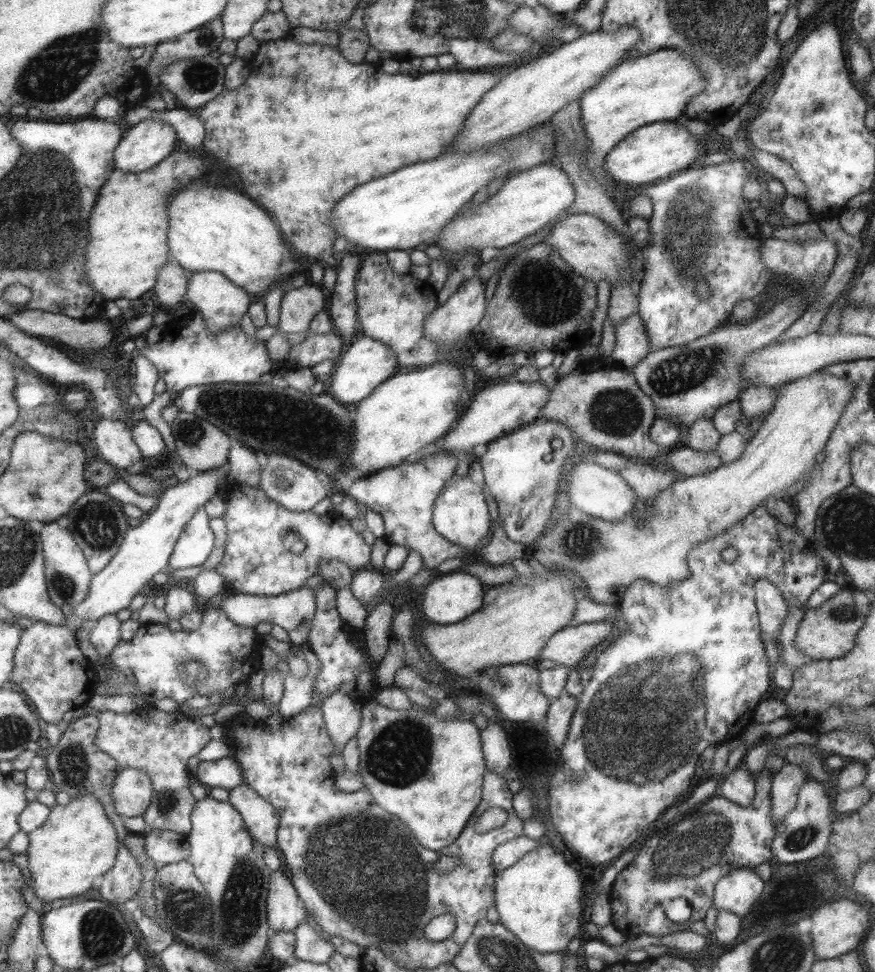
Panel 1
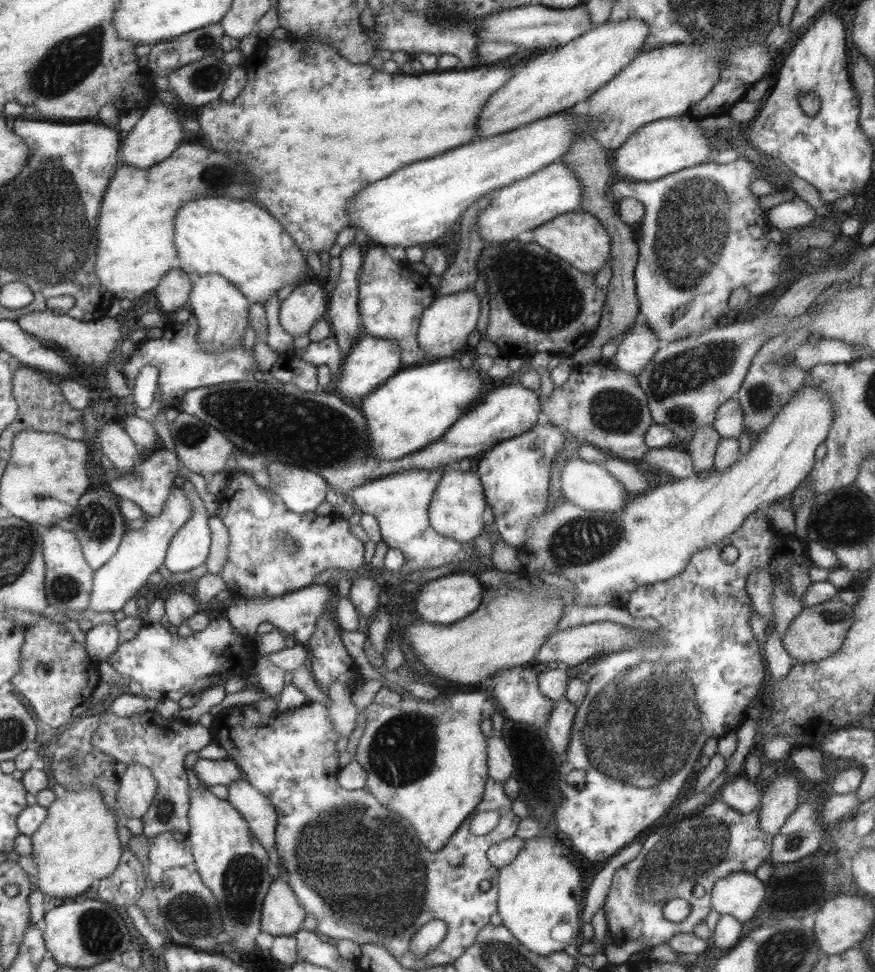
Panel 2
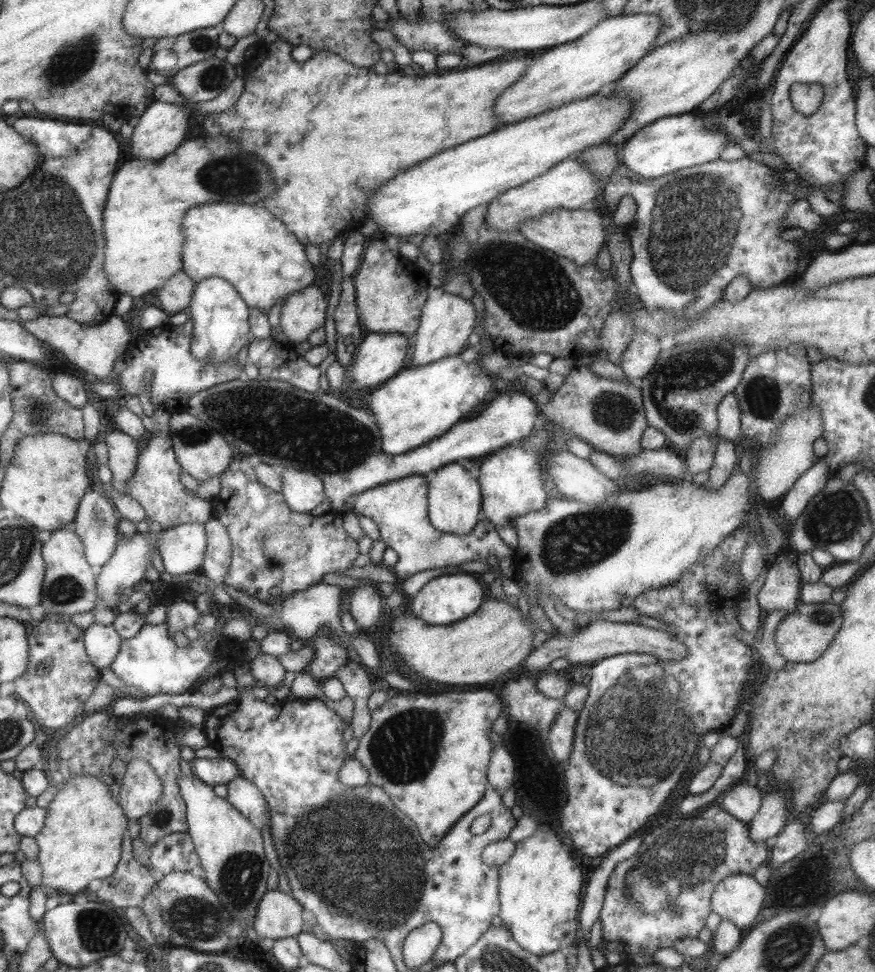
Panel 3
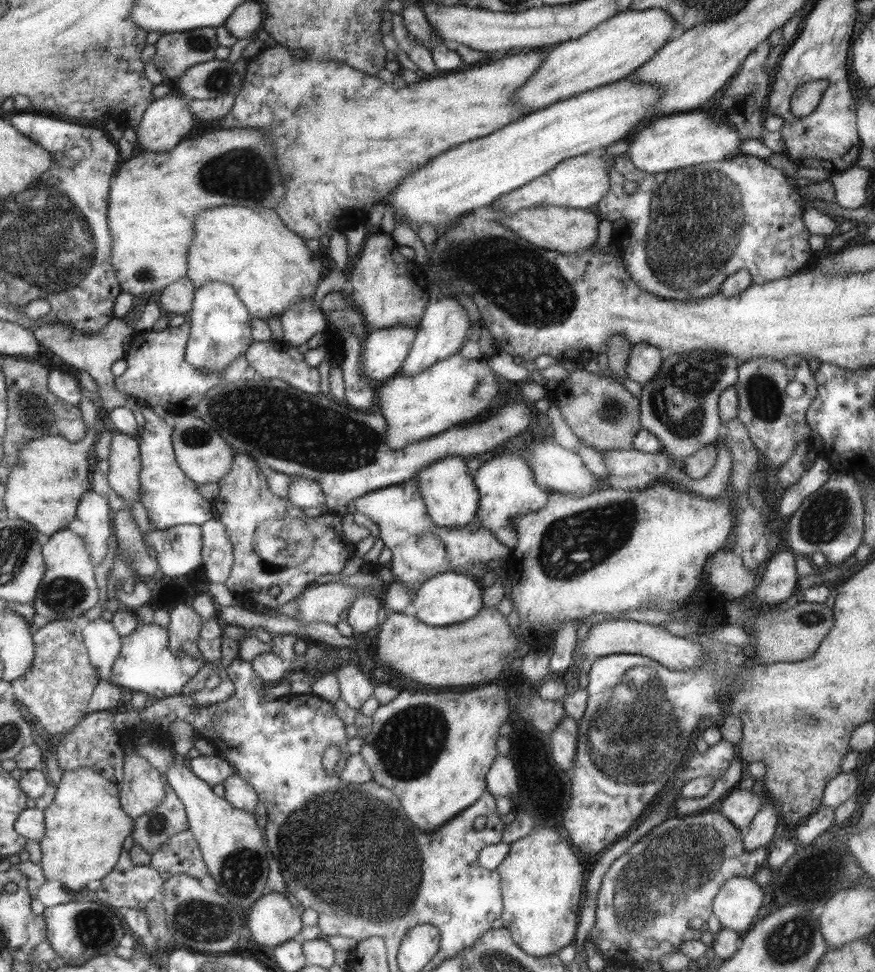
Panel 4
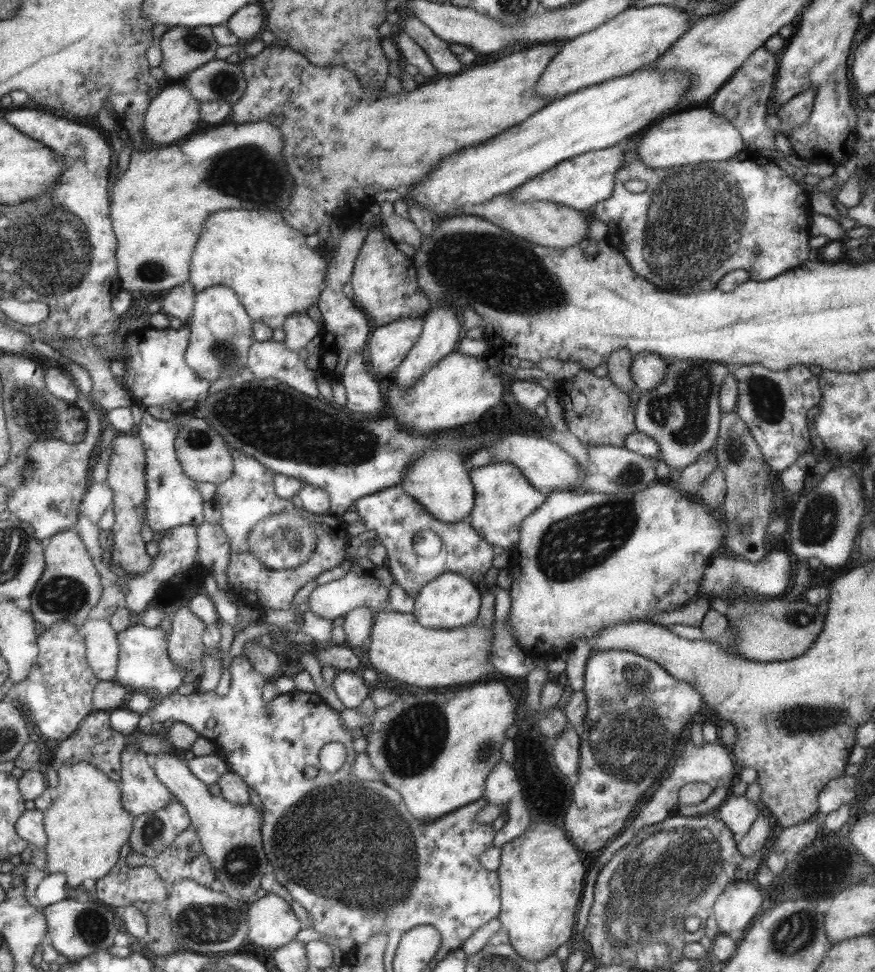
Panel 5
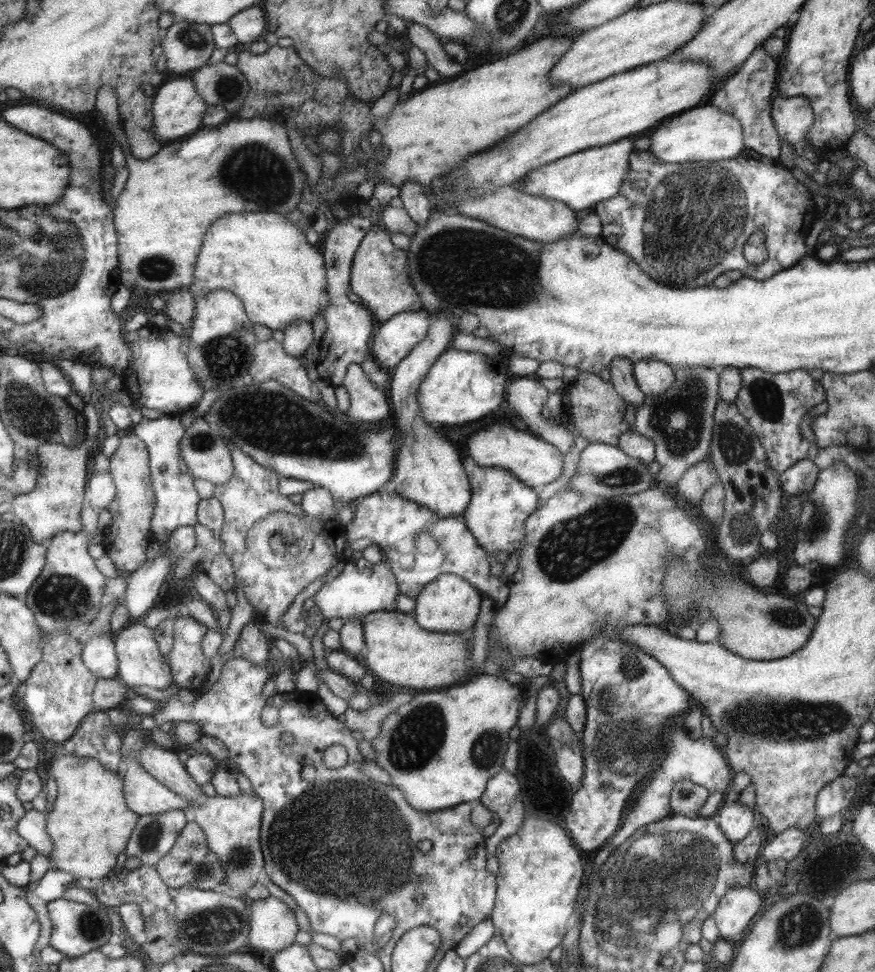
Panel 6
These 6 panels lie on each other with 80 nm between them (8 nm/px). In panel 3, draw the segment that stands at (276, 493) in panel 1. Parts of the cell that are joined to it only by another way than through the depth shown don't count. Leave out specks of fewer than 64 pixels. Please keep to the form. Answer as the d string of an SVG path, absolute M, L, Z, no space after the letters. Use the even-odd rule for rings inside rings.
M281 469L280 494L289 510L310 513L325 497L317 476L294 469Z

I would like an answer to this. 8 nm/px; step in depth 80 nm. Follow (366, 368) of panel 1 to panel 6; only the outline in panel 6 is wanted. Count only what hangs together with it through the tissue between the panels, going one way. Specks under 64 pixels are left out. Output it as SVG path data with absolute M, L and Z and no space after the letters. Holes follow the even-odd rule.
M422 308L394 314L375 327L370 351L380 367L392 371L394 366L425 338L433 316Z

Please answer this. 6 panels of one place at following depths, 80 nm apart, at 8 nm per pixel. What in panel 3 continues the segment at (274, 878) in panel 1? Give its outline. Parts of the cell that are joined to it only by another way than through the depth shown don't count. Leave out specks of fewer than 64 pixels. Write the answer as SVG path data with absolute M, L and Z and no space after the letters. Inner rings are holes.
M277 888L266 890L257 903L252 931L254 935L269 940L296 937L303 928L302 910L291 894Z

